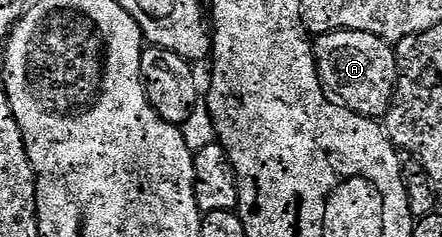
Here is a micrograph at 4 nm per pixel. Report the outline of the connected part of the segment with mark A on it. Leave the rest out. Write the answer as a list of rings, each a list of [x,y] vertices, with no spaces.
[[[335,30],[320,37],[321,46],[313,42],[313,54],[317,57],[321,89],[338,106],[346,106],[352,114],[362,114],[374,120],[384,119],[393,102],[393,91],[397,84],[397,55],[394,47],[384,38],[354,30]]]

